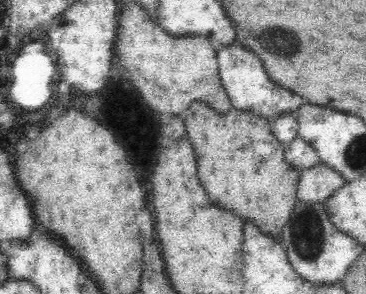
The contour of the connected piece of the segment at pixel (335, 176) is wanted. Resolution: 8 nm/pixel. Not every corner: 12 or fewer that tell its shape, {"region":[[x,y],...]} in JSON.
{"region":[[319,162],[300,171],[296,201],[323,204],[345,180]]}

